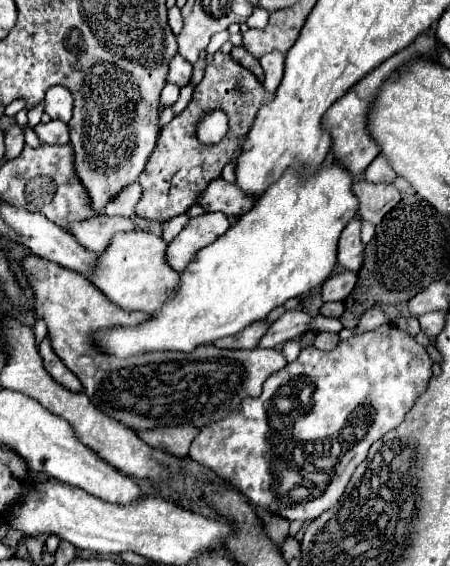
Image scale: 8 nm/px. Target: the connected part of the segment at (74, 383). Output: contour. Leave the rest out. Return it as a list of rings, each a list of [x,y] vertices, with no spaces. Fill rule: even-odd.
[[[45,337],[45,341],[41,343],[39,353],[41,353],[41,357],[43,357],[43,365],[45,365],[47,373],[49,373],[59,385],[63,385],[65,389],[75,391],[75,393],[81,391],[81,383],[79,383],[79,379],[77,379],[77,377],[63,365],[63,361],[55,355],[55,351],[51,349],[51,343],[49,343],[47,337]]]

